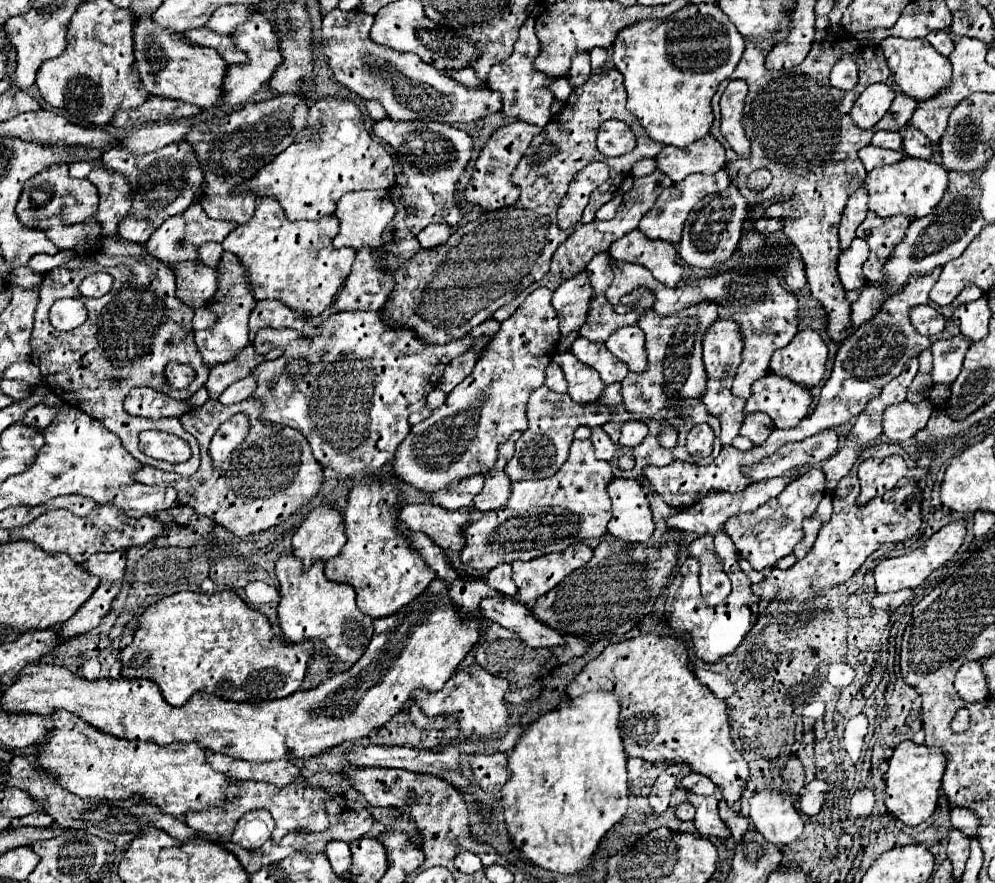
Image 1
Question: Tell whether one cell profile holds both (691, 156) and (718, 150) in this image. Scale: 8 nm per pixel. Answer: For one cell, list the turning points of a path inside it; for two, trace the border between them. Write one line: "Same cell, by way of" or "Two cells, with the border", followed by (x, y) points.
Same cell, by way of (705, 150)

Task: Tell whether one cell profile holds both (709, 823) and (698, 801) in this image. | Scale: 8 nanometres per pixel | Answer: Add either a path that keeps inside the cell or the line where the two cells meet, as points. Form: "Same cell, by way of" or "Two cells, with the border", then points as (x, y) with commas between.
Same cell, by way of (705, 818), (704, 803)

